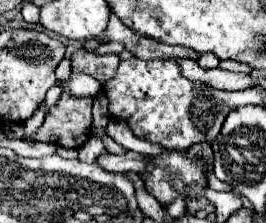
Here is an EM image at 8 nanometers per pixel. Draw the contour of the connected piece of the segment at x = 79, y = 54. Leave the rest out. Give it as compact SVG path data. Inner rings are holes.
M80 48L70 56L70 62L72 62L72 74L76 72L90 74L100 84L106 84L110 76L116 74L120 58L116 54L92 54Z

